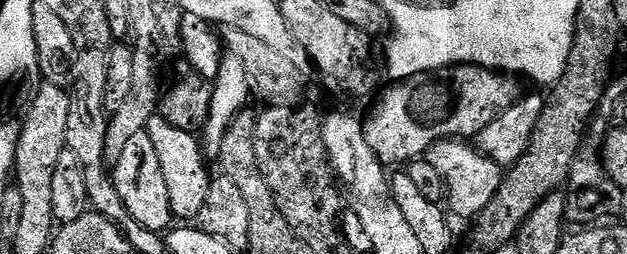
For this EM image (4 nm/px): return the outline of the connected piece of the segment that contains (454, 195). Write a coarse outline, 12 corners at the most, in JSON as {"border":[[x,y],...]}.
{"border":[[465,140],[423,158],[443,176],[447,210],[476,219],[495,200],[503,168]]}

